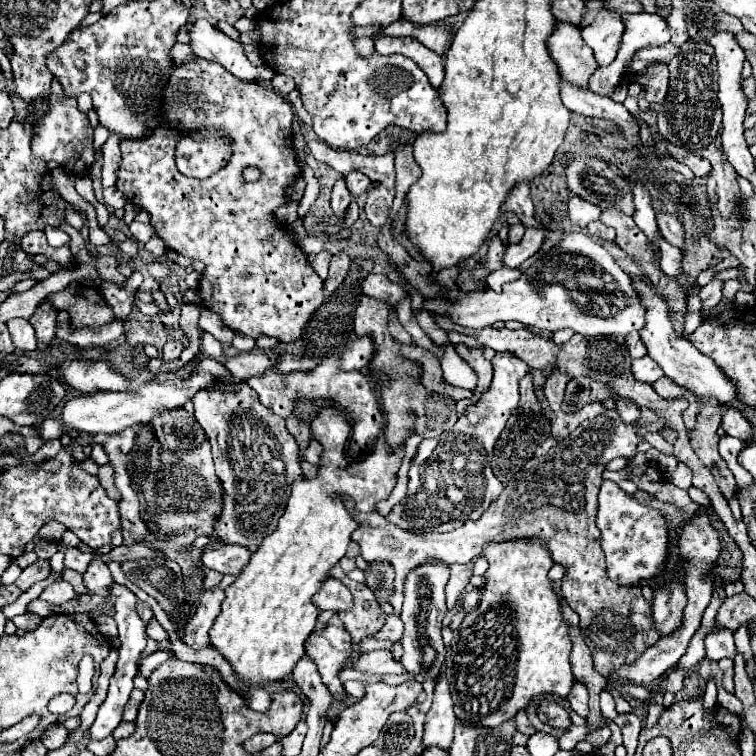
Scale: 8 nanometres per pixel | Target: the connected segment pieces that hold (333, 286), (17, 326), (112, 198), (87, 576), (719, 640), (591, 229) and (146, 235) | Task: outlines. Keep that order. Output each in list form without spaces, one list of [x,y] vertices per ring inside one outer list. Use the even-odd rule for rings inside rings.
[[[337,253],[333,255],[331,259],[331,265],[329,265],[329,277],[325,281],[325,297],[331,297],[345,281],[347,273],[349,273],[349,255],[347,253]]]
[[[9,319],[7,321],[13,345],[17,349],[23,351],[35,351],[37,349],[37,339],[35,339],[35,331],[33,325],[29,325],[27,319]]]
[[[115,187],[105,189],[105,191],[103,191],[103,197],[105,197],[105,203],[107,203],[109,207],[113,207],[113,209],[121,209],[121,207],[127,203],[127,199],[125,199]]]
[[[91,549],[89,553],[93,555],[93,561],[89,563],[87,571],[83,573],[85,587],[95,595],[107,597],[107,585],[111,585],[111,581],[113,581],[111,571],[109,571],[107,563],[103,561],[103,553],[99,553],[97,549]]]
[[[713,627],[705,635],[705,649],[707,649],[707,657],[711,661],[719,661],[723,657],[735,657],[733,631],[729,631],[725,627]]]
[[[593,221],[587,225],[587,233],[595,239],[603,239],[603,241],[615,241],[615,229],[603,225],[601,221]]]
[[[133,221],[133,223],[129,225],[129,231],[131,231],[131,237],[133,237],[135,241],[139,241],[139,243],[147,243],[147,241],[153,237],[153,227],[147,225],[147,223],[137,223],[137,221]]]

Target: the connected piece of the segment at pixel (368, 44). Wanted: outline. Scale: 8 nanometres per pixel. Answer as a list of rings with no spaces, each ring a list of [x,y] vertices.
[[[355,37],[355,49],[359,55],[363,57],[369,57],[375,53],[375,45],[373,45],[373,39],[371,37]]]

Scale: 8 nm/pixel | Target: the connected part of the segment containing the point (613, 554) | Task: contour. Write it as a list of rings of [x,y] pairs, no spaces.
[[[603,481],[599,491],[599,513],[597,527],[601,531],[601,549],[607,559],[607,575],[617,585],[639,585],[645,579],[663,575],[665,561],[669,555],[669,523],[659,509],[639,503],[633,495],[623,491],[615,481]]]

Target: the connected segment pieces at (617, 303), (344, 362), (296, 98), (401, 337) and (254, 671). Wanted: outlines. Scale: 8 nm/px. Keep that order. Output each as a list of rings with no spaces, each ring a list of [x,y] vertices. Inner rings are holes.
[[[569,233],[561,243],[551,249],[541,253],[535,263],[523,271],[523,275],[513,281],[505,283],[501,293],[495,291],[483,291],[483,293],[459,293],[457,301],[453,305],[447,303],[445,297],[437,297],[435,301],[425,301],[425,309],[431,313],[443,313],[449,315],[455,323],[481,329],[489,327],[495,321],[519,321],[523,325],[531,325],[535,329],[547,329],[547,331],[559,331],[559,329],[573,329],[575,333],[595,337],[595,335],[627,335],[631,331],[641,331],[645,327],[645,305],[641,303],[639,293],[633,287],[633,279],[613,261],[609,251],[595,243],[589,235],[585,233]],[[565,259],[575,259],[575,267],[565,265]]]
[[[361,337],[361,339],[355,339],[347,349],[345,353],[341,355],[341,369],[363,369],[369,365],[371,361],[371,353],[375,351],[373,347],[373,341],[369,337]]]
[[[293,89],[293,91],[287,95],[287,99],[289,99],[289,103],[293,105],[293,109],[295,109],[297,117],[299,117],[299,119],[301,119],[305,125],[311,125],[311,115],[305,111],[305,107],[303,107],[303,103],[301,103],[299,89]]]
[[[391,309],[391,319],[389,319],[389,333],[399,341],[399,343],[411,343],[411,335],[401,327],[397,319],[397,311]]]
[[[321,407],[321,411],[311,419],[311,433],[323,447],[317,475],[311,479],[297,479],[291,485],[291,497],[287,501],[285,513],[277,523],[277,529],[263,539],[235,583],[225,589],[227,597],[221,605],[221,613],[209,631],[211,645],[233,665],[239,679],[253,687],[289,677],[295,663],[305,655],[303,641],[315,629],[319,615],[319,607],[311,601],[311,597],[321,589],[323,581],[329,577],[329,571],[339,563],[339,559],[345,557],[347,545],[351,543],[351,533],[359,527],[359,523],[351,517],[351,511],[345,507],[343,495],[355,501],[355,513],[375,513],[375,505],[387,499],[397,483],[397,471],[405,457],[405,445],[393,449],[385,435],[381,435],[367,455],[355,459],[355,455],[347,455],[351,431],[351,423],[337,407]]]

